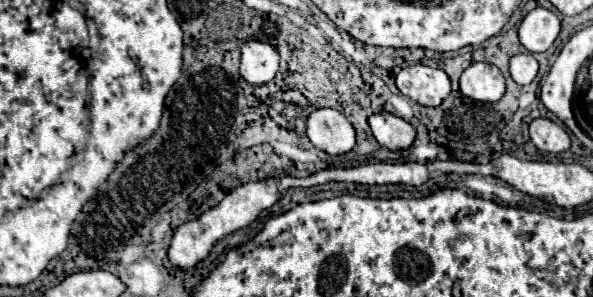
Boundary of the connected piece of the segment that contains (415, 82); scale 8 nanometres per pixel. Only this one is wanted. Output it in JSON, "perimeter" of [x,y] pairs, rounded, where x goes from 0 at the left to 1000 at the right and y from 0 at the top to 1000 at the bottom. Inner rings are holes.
{"perimeter":[[[695,219],[668,253],[668,293],[712,360],[739,360],[759,320],[759,266],[745,232]]]}

